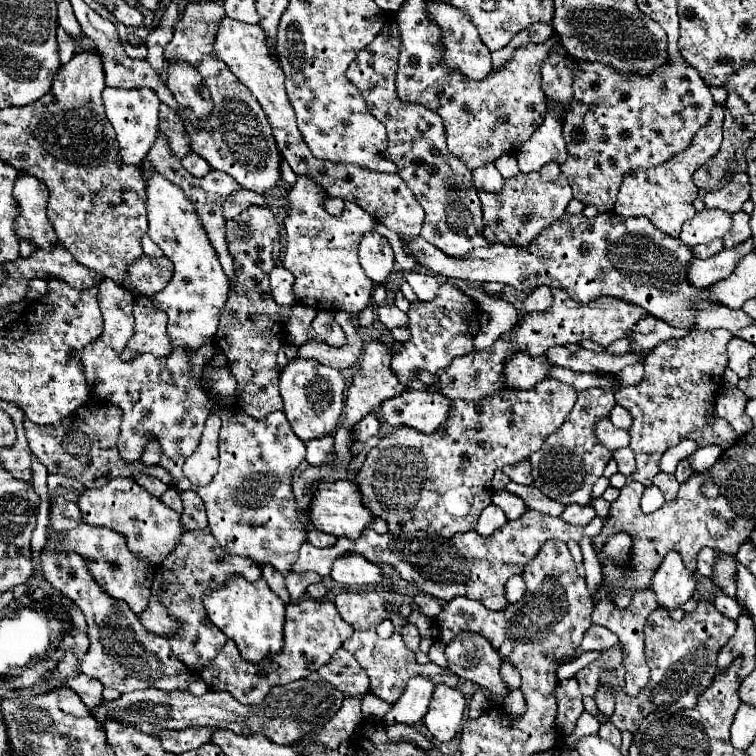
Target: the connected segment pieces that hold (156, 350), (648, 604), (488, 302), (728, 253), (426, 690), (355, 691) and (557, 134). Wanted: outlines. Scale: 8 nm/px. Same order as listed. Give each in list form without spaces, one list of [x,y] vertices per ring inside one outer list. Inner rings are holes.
[[[136,296],[134,300],[134,336],[128,340],[122,358],[132,360],[138,354],[150,352],[158,358],[170,354],[170,340],[166,338],[166,314],[154,308],[152,300],[146,296]]]
[[[646,588],[644,592],[638,592],[634,596],[634,602],[626,610],[614,610],[614,606],[610,606],[610,602],[598,602],[594,612],[592,612],[592,622],[594,624],[604,626],[610,632],[614,632],[616,636],[620,636],[620,646],[622,646],[622,652],[624,652],[622,666],[626,670],[622,690],[628,696],[636,696],[648,684],[648,678],[650,678],[650,670],[648,670],[646,660],[644,660],[644,638],[642,636],[644,636],[646,618],[656,608],[658,608],[658,604],[654,604],[654,594],[650,594],[650,588]]]
[[[456,280],[454,282],[466,296],[474,298],[480,308],[488,314],[488,322],[484,324],[484,328],[476,334],[476,340],[474,340],[474,346],[476,348],[488,348],[496,342],[496,338],[508,330],[512,330],[518,322],[518,312],[516,308],[502,300],[502,298],[494,298],[494,296],[488,296],[484,290],[472,286],[472,284],[466,284],[464,280]]]
[[[752,238],[738,244],[736,248],[724,248],[722,252],[714,254],[712,258],[706,260],[692,260],[688,264],[688,272],[686,272],[686,280],[692,286],[698,288],[706,288],[714,282],[720,282],[722,278],[728,278],[728,274],[734,272],[734,266],[752,252]]]
[[[414,676],[408,680],[408,688],[402,694],[402,698],[392,706],[392,710],[384,716],[386,724],[416,724],[418,720],[424,718],[428,710],[430,696],[434,692],[434,684],[428,678]]]
[[[342,648],[326,666],[318,670],[318,674],[322,674],[322,678],[326,678],[344,696],[360,696],[366,694],[370,688],[368,674],[362,670],[362,666],[358,666],[356,658]]]
[[[546,114],[544,124],[532,134],[526,144],[522,144],[522,148],[516,152],[516,158],[520,172],[524,174],[540,170],[546,162],[564,164],[568,154],[562,138],[562,122],[558,122],[554,114]]]

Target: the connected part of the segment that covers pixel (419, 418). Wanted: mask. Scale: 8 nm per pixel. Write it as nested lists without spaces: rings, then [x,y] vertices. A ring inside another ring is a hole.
[[[406,390],[394,398],[382,402],[382,420],[390,426],[408,426],[424,434],[432,434],[442,422],[446,422],[450,400],[442,394],[426,390]]]

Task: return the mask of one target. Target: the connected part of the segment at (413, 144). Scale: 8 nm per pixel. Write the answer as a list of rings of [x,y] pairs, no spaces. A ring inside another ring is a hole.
[[[392,18],[382,26],[378,36],[364,50],[358,52],[354,62],[348,66],[346,76],[350,78],[350,82],[354,82],[354,86],[360,88],[370,112],[386,126],[386,158],[390,158],[398,166],[398,174],[414,192],[416,200],[426,212],[420,236],[440,248],[446,256],[466,258],[470,250],[490,246],[482,234],[482,208],[474,190],[472,174],[446,150],[446,134],[442,120],[426,108],[402,106],[398,96],[394,96],[394,72],[400,44],[400,30],[396,20]]]

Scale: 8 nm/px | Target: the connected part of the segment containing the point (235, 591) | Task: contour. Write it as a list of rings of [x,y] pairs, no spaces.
[[[230,576],[218,590],[204,592],[204,608],[214,626],[218,626],[230,640],[236,642],[242,658],[260,662],[268,654],[282,650],[282,628],[286,604],[266,586],[266,580],[248,582],[242,576]]]

